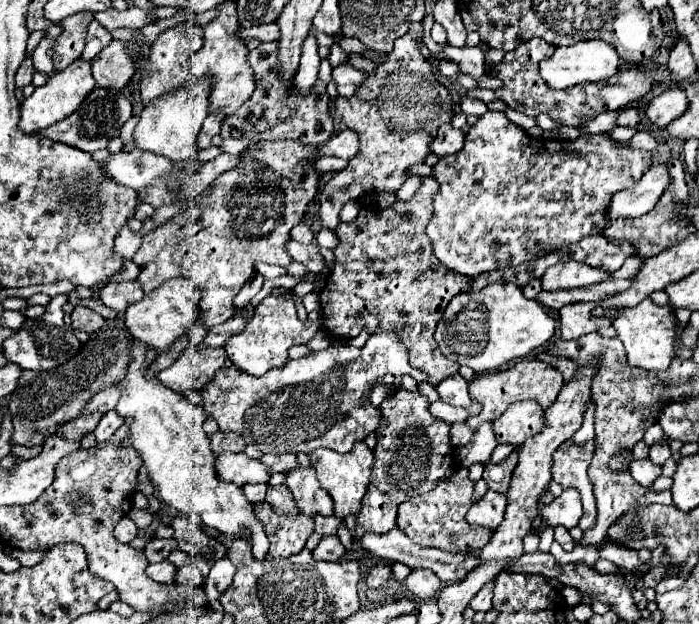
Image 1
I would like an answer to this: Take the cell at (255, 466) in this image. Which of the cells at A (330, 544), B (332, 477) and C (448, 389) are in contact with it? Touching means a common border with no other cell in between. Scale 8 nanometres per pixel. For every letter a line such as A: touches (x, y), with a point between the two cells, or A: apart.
A: apart
B: apart
C: apart

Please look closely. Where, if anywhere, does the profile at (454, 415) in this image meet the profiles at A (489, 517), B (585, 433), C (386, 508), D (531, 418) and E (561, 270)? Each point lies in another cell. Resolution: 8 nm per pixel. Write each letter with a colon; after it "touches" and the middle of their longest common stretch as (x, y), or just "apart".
A: apart
B: apart
C: touches (436, 416)
D: apart
E: apart

